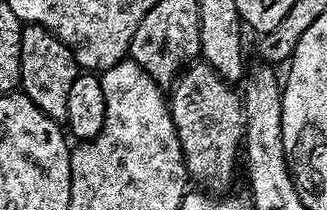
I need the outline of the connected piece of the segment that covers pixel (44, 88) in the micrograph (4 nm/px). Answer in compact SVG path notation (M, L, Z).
M30 24L24 25L23 31L21 32L21 80L19 81L22 93L29 96L29 100L33 100L33 104L37 104L37 108L41 108L41 112L45 112L45 116L52 118L54 122L60 124L66 123L67 113L69 112L69 87L73 85L73 80L81 73L81 68L75 62L75 57L71 55L71 49L61 41L57 36L53 36L45 28L40 26L32 26Z

